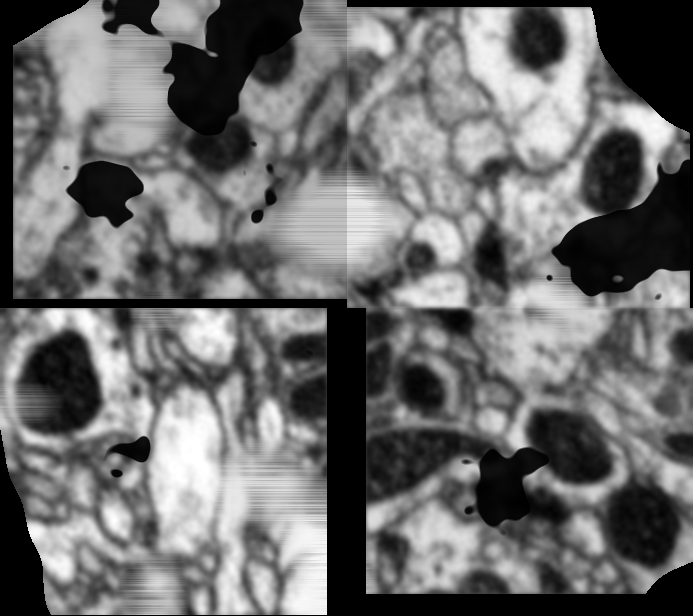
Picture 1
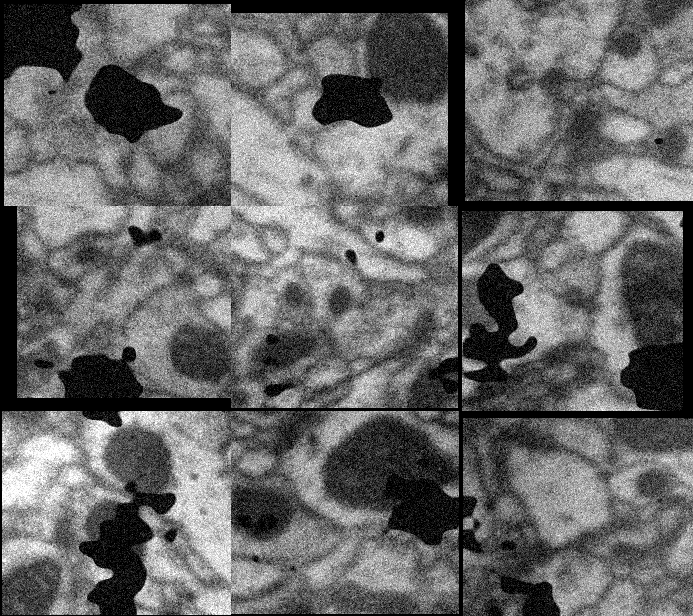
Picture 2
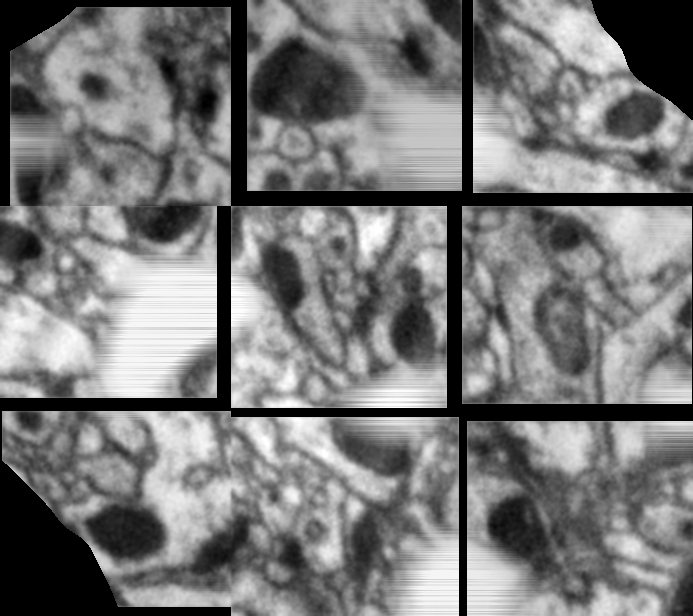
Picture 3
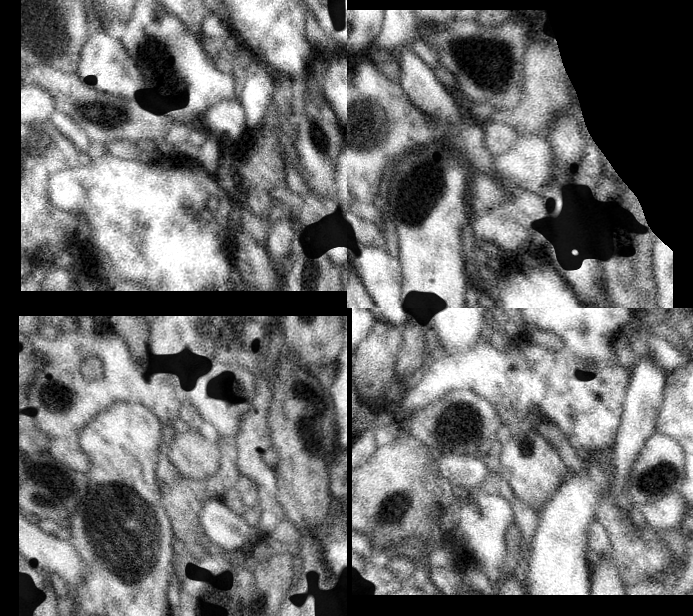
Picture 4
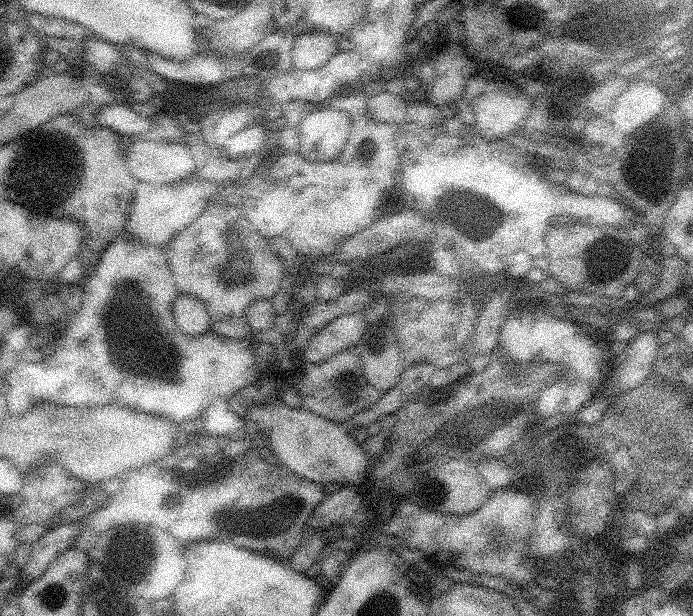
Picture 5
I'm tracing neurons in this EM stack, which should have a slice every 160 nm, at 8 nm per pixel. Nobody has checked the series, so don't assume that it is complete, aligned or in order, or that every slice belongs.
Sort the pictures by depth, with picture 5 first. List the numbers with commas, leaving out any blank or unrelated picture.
5, 3, 2, 1, 4

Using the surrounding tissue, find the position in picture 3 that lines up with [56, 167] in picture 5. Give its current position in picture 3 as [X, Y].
[92, 168]

